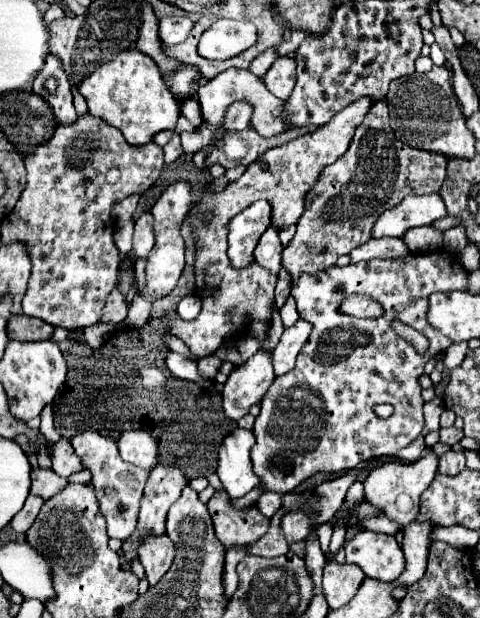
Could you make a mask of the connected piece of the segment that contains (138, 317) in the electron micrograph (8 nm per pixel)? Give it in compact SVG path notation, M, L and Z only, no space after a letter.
M138 294L138 298L134 298L128 306L128 316L126 316L124 324L128 328L142 328L150 318L150 306L152 306L152 302L148 298L144 298L142 294Z

